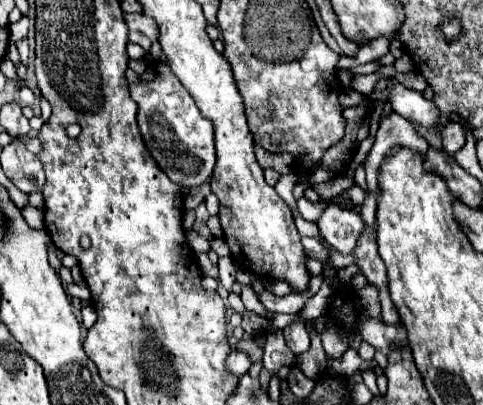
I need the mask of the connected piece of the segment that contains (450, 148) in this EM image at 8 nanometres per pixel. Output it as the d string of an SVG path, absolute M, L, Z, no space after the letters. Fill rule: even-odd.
M451 122L447 124L447 128L443 130L443 150L445 154L455 154L457 150L461 150L465 144L465 134L461 130L461 124Z

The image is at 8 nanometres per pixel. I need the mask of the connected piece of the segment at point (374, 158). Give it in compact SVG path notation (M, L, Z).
M393 112L389 118L385 118L377 130L375 144L367 156L365 162L365 172L367 172L367 187L369 192L378 191L377 168L379 160L385 158L385 154L391 150L391 146L405 146L405 148L415 148L415 152L425 154L427 152L427 142L417 136L413 130L411 122L403 120L397 112Z

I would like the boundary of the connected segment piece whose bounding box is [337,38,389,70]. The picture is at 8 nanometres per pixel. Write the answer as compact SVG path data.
M385 38L373 40L370 44L360 46L355 58L343 56L337 62L337 70L345 70L345 68L351 68L351 66L359 66L359 64L373 62L387 54L387 52L389 52L389 42Z

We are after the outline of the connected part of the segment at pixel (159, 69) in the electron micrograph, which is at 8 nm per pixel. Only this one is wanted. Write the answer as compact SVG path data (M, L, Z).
M157 64L131 84L131 98L137 102L137 124L143 134L145 146L159 164L159 168L179 186L193 188L211 180L215 168L215 136L213 124L195 106L193 96L179 84L179 78L167 68Z

